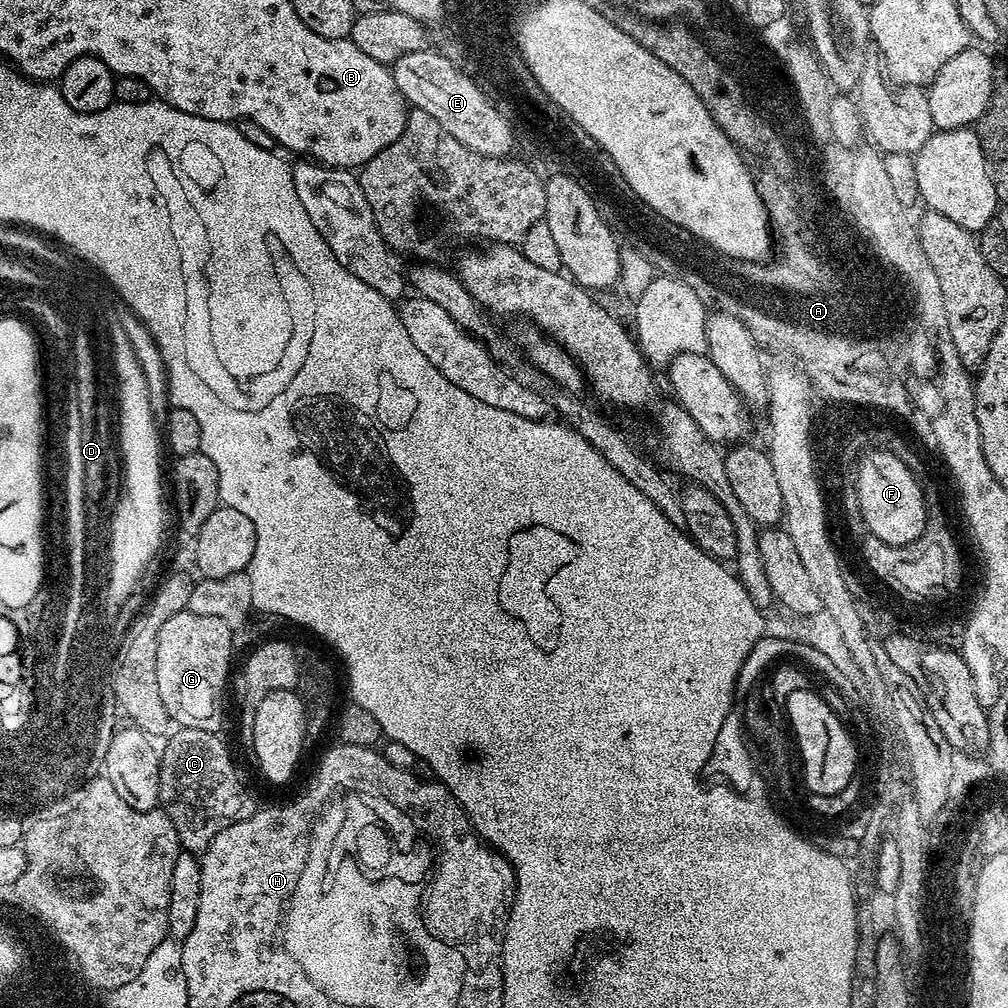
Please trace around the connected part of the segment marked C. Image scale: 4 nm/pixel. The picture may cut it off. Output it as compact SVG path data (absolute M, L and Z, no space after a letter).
M177 727L175 731L163 741L164 748L162 744L160 752L159 807L168 815L170 822L174 822L181 849L193 854L203 854L219 831L255 814L258 801L248 793L248 788L224 745L223 735L182 727Z

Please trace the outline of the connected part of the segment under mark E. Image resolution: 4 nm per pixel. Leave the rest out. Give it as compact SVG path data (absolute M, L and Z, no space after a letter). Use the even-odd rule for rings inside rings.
M425 50L414 54L402 54L391 65L392 77L398 90L404 95L412 108L421 108L430 114L462 146L474 150L483 156L507 157L512 150L509 147L509 130L504 120L488 107L464 76L457 75L446 58L439 51Z

